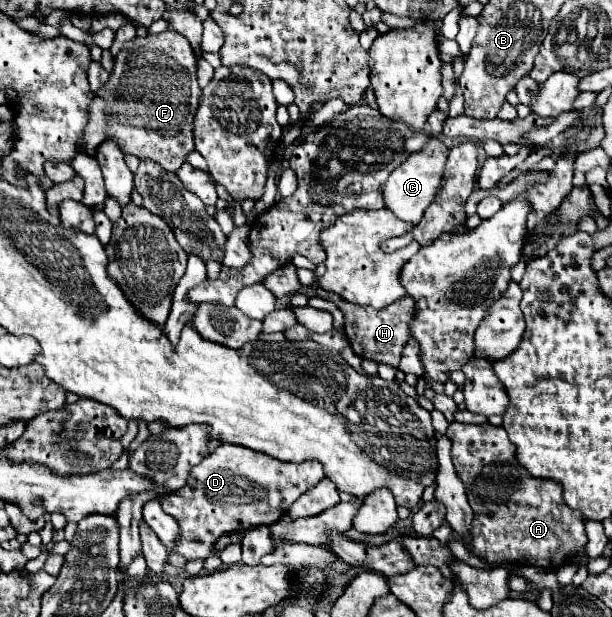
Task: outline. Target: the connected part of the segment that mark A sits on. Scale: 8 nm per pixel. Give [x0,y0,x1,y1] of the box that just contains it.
[446,422,586,568]

